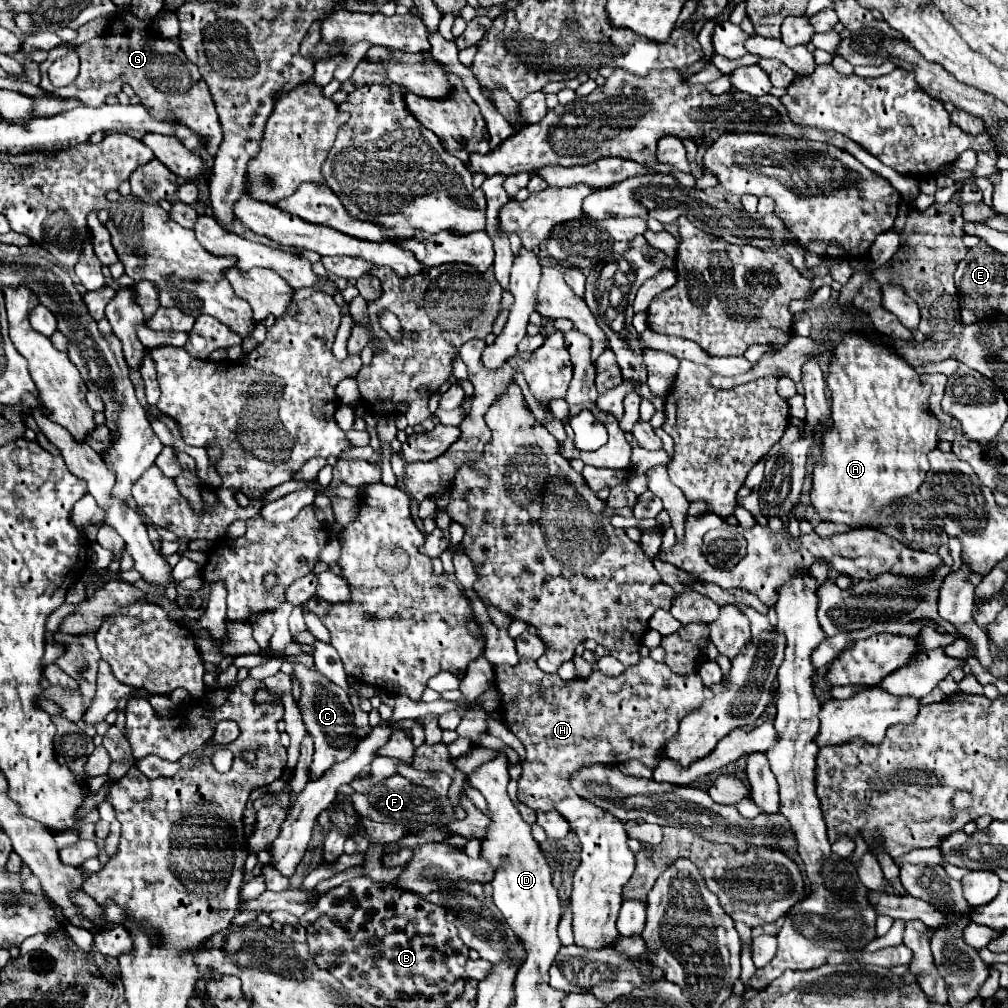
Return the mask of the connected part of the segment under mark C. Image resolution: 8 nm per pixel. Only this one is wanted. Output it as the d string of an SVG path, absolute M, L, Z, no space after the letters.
M292 663L296 669L296 677L302 687L302 699L298 701L304 725L314 739L314 757L308 767L308 781L318 781L334 763L344 761L358 741L356 737L356 725L354 725L354 709L350 703L350 697L344 689L328 681L324 675L320 675L316 669L308 669L300 663Z

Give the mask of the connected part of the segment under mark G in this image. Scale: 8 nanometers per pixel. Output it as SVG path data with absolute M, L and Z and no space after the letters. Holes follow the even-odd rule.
M132 13L120 15L110 33L106 33L106 37L102 37L96 45L86 43L76 47L80 73L72 85L58 87L56 95L76 97L88 107L100 107L108 95L120 93L122 83L130 83L142 105L146 105L156 119L170 119L186 125L206 141L206 151L214 157L224 135L208 85L198 73L198 67L186 59L178 43L170 39L152 39L146 31L136 29L136 23L140 21ZM118 23L128 23L128 31L122 31Z

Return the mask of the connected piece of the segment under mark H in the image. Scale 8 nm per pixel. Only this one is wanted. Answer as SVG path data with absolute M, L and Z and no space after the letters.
M520 655L518 665L496 667L496 687L502 695L502 709L504 711L504 725L524 743L526 759L522 763L522 775L518 779L518 801L528 805L534 811L540 809L556 809L562 813L572 829L576 831L582 843L582 861L574 875L574 889L572 889L572 931L574 943L584 949L604 949L610 947L618 939L616 931L616 917L622 905L622 887L630 881L634 873L634 853L628 849L626 841L628 835L624 825L610 815L608 811L586 803L586 799L574 795L570 787L570 775L578 771L578 767L586 763L606 763L618 765L622 761L638 759L646 767L654 769L658 765L658 751L666 745L666 739L674 737L678 731L678 719L692 711L704 699L704 687L698 673L678 675L672 673L666 663L658 663L652 657L640 659L638 665L628 667L618 677L606 677L600 671L594 671L588 679L572 679L562 681L556 673L544 673L538 669L532 657Z

